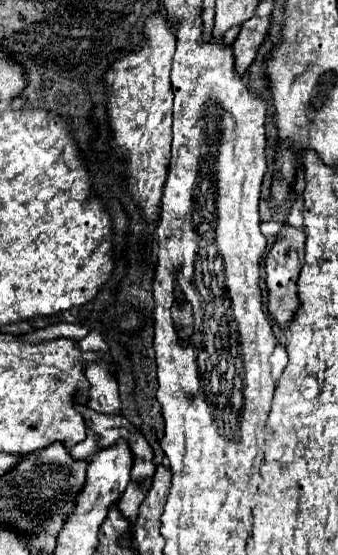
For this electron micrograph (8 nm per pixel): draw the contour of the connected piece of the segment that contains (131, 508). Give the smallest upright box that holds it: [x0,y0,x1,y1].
[118,482,150,522]

